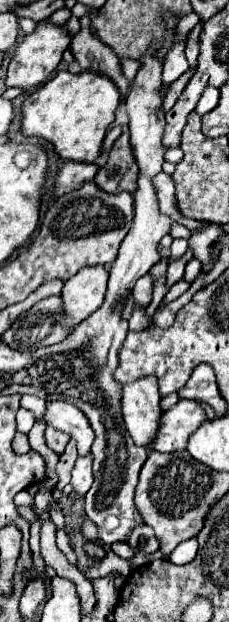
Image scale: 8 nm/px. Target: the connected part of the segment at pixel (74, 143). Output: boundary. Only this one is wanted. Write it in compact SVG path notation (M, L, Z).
M59 71L53 79L45 81L23 101L21 133L51 143L55 153L63 161L95 163L107 127L115 119L117 107L119 107L119 91L111 79L93 71L83 71L79 75Z

